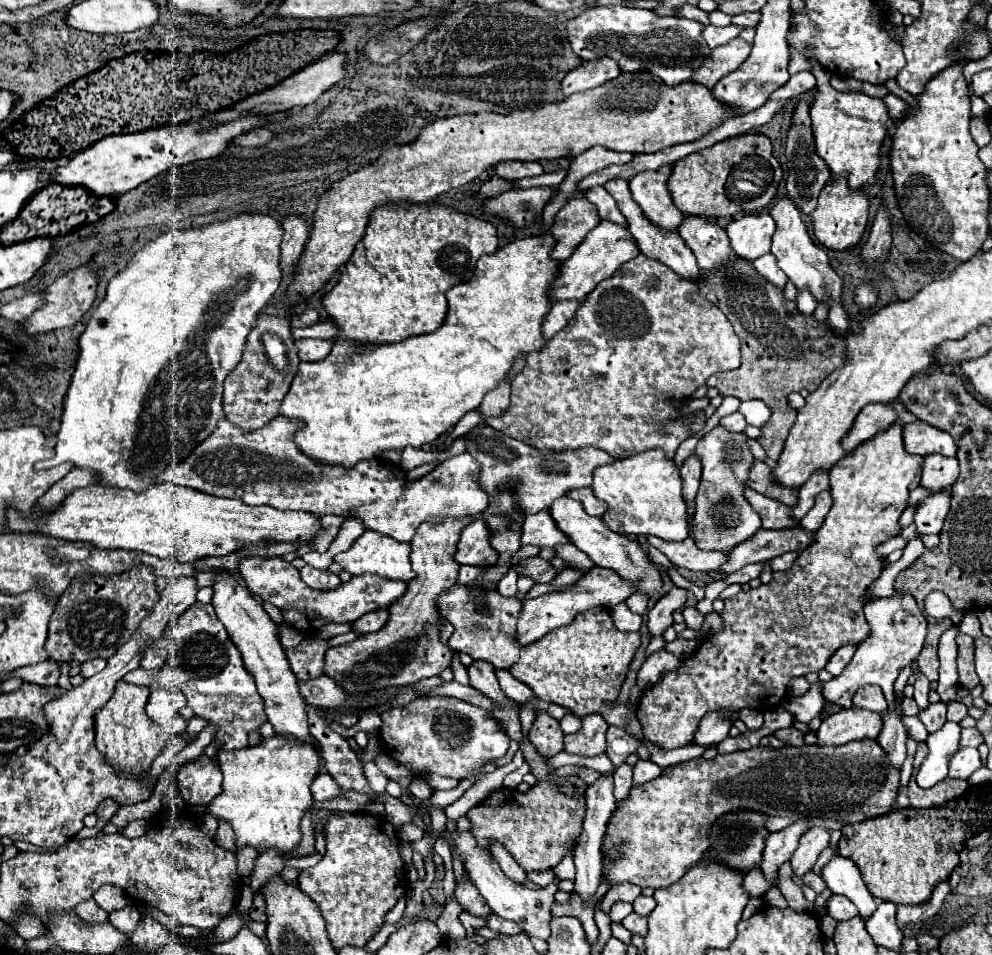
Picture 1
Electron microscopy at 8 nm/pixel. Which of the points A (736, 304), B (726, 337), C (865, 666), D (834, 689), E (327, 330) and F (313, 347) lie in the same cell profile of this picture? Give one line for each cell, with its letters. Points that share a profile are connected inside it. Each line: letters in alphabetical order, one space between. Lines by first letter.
A
B
C D
E
F

